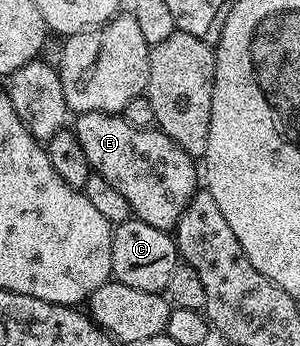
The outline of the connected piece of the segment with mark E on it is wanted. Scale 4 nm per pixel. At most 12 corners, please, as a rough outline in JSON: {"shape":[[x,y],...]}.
{"shape":[[82,112],[89,169],[132,216],[175,229],[194,157],[159,127]]}

